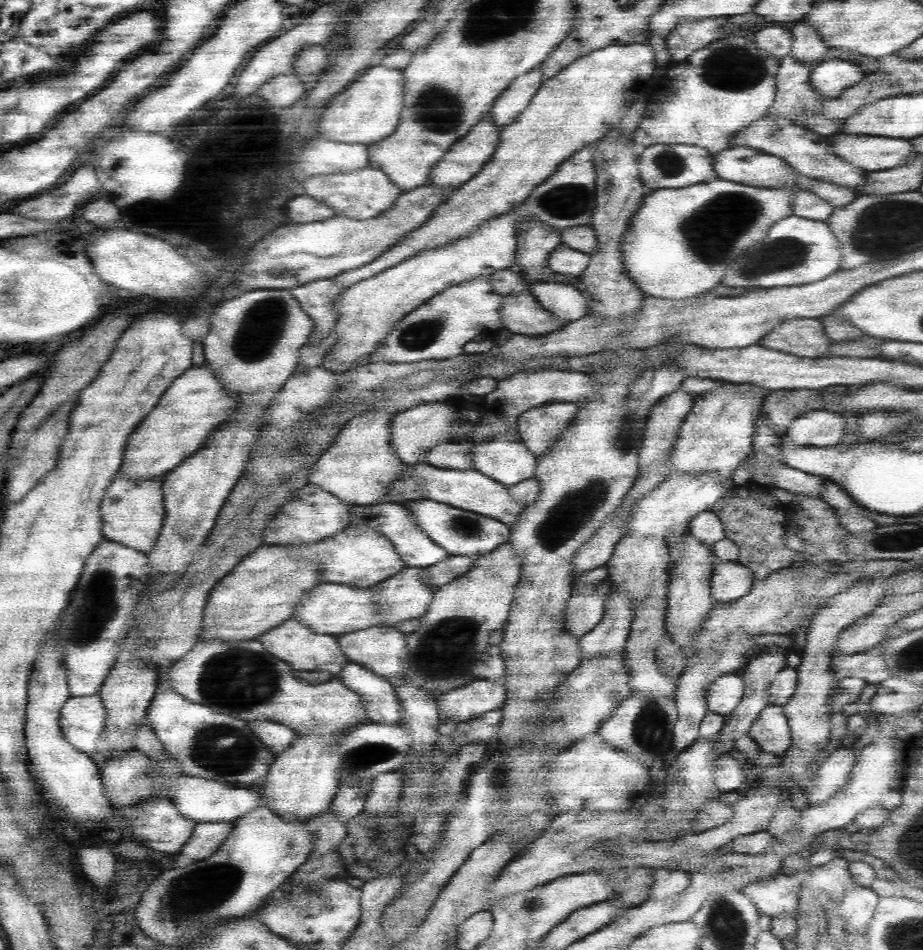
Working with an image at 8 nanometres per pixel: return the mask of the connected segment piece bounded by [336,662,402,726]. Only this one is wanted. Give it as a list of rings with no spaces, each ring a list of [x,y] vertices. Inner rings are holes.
[[[348,662],[348,666],[336,676],[340,676],[344,686],[348,686],[350,690],[354,690],[362,698],[366,698],[366,714],[372,722],[392,724],[392,726],[400,724],[402,706],[400,706],[400,702],[396,702],[394,696],[390,696],[394,692],[394,688],[386,678],[382,678],[382,676],[374,674],[372,670],[368,670],[366,666],[354,664],[354,662]],[[380,696],[390,698],[390,700],[380,702],[378,700]],[[372,698],[376,698],[376,700],[372,702]]]

